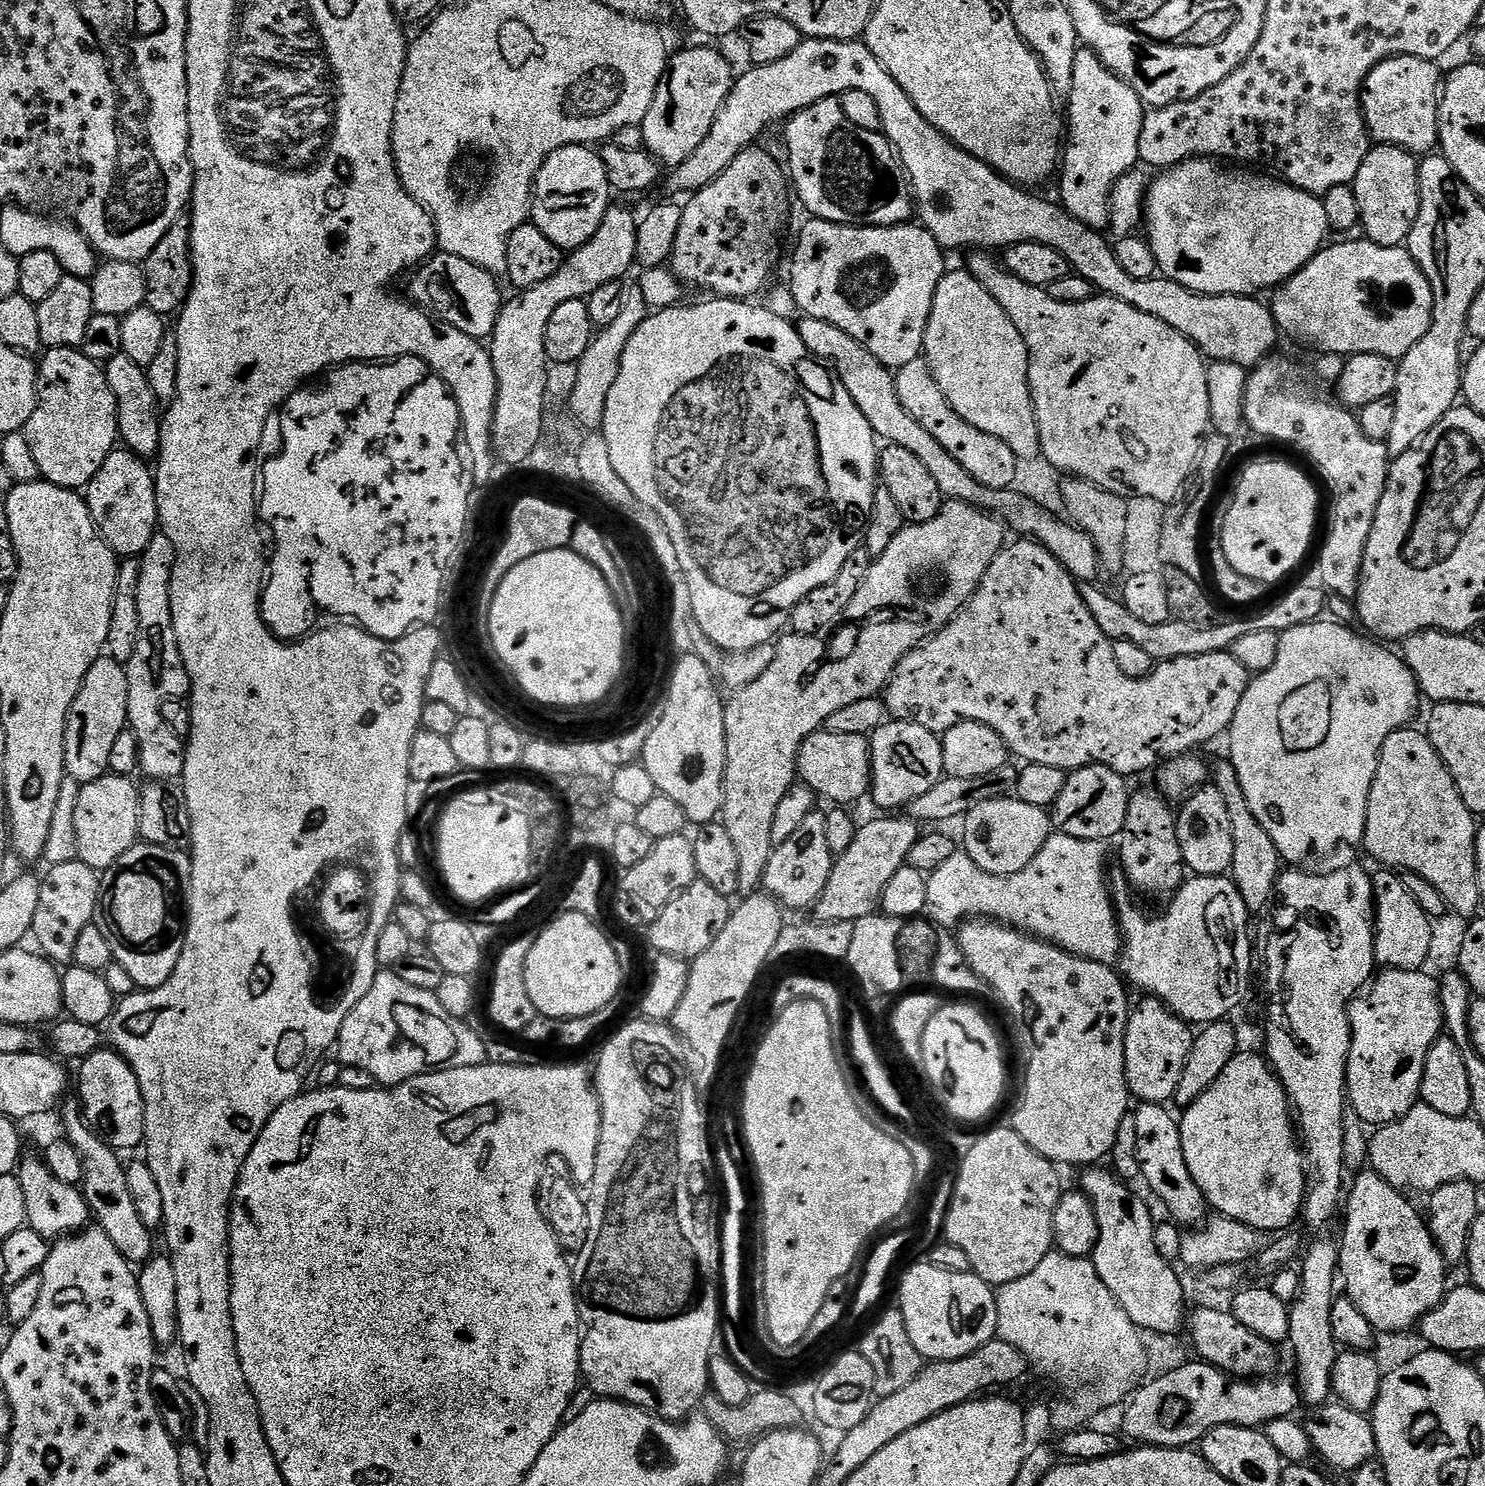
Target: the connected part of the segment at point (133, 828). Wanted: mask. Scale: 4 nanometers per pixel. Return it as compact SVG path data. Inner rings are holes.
M105 774L94 782L83 785L78 794L78 806L74 809L74 830L78 833L78 858L86 866L106 870L138 843L138 814L140 813L140 788L132 785L127 776Z

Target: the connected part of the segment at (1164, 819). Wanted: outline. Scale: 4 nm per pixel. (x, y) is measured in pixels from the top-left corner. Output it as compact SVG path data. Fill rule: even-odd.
M1155 787L1140 788L1128 797L1128 813L1118 837L1120 868L1129 889L1144 896L1168 898L1186 879L1182 846L1178 846L1176 812Z

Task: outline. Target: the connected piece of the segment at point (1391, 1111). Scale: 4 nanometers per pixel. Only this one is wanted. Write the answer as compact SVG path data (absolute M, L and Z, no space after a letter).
M1384 968L1367 991L1348 1006L1352 1045L1348 1055L1346 1100L1353 1104L1365 1125L1392 1124L1420 1100L1426 1054L1430 1054L1430 1046L1444 1032L1440 985L1435 975L1426 973Z

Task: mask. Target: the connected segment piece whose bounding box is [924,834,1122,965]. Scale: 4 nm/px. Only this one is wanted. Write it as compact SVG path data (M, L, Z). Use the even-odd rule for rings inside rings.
M1053 834L1038 850L1031 862L1018 874L1009 876L995 876L983 872L980 867L968 857L968 853L957 850L953 856L946 858L938 870L928 876L926 890L926 906L924 912L927 919L936 926L943 926L948 920L948 912L959 918L991 918L1005 926L1011 926L1035 936L1037 940L1044 940L1048 944L1073 952L1094 962L1115 965L1119 961L1122 951L1122 937L1120 922L1116 918L1116 905L1113 893L1110 891L1110 880L1104 877L1104 848L1098 840L1083 840Z

